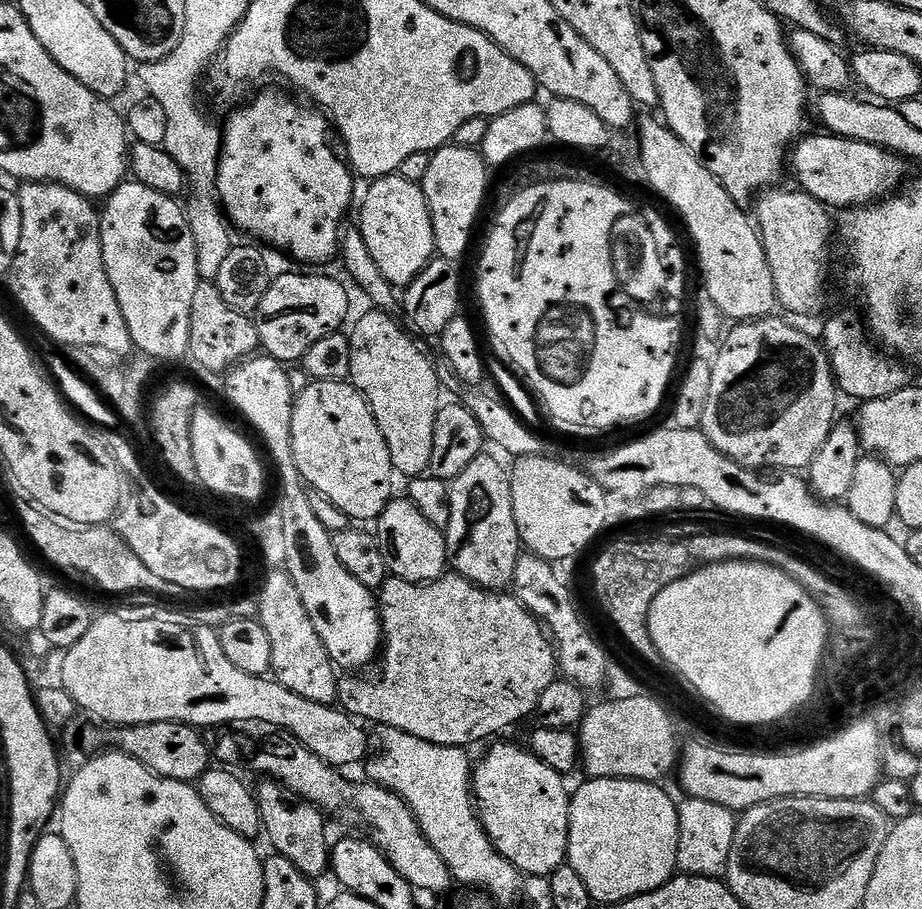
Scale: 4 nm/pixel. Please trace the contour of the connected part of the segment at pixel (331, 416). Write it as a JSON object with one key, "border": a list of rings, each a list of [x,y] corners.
{"border":[[[318,380],[307,385],[304,393],[295,397],[292,405],[292,459],[305,485],[313,493],[328,500],[336,509],[356,522],[375,521],[384,513],[388,501],[393,499],[392,476],[394,469],[390,450],[378,430],[364,396],[350,382]]]}

